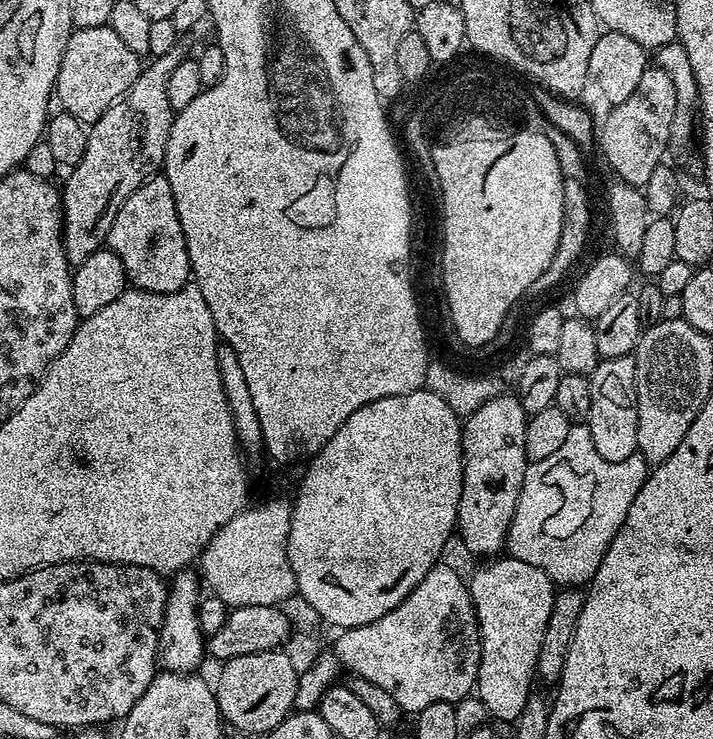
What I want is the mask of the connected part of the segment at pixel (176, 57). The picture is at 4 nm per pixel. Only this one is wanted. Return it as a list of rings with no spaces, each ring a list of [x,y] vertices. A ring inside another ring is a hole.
[[[179,47],[170,50],[170,54],[155,57],[152,65],[141,71],[124,99],[112,104],[88,128],[86,154],[67,173],[64,188],[62,184],[64,257],[69,265],[82,263],[102,247],[122,202],[161,171],[174,115],[170,98],[166,98],[166,82],[170,82],[170,73],[180,59]]]

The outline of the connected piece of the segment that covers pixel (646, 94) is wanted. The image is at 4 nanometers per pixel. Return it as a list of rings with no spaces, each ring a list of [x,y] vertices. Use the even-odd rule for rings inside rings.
[[[649,66],[630,98],[607,109],[608,117],[598,128],[598,151],[605,155],[606,162],[619,169],[623,183],[643,189],[644,184],[650,182],[650,174],[654,174],[656,167],[665,159],[664,151],[670,148],[668,139],[674,108],[673,79],[665,70]]]

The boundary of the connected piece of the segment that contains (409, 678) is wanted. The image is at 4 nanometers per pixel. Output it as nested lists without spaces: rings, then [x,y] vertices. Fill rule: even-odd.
[[[437,562],[436,565],[429,570],[426,578],[422,578],[422,582],[418,582],[418,586],[414,586],[414,590],[405,600],[398,606],[394,606],[394,610],[390,610],[390,614],[382,614],[382,618],[374,618],[374,622],[370,622],[366,626],[354,626],[353,628],[343,629],[339,633],[340,636],[336,640],[336,660],[342,667],[352,676],[361,676],[366,682],[374,682],[374,686],[382,686],[382,690],[386,690],[386,694],[390,694],[390,698],[394,698],[394,702],[398,702],[401,713],[415,714],[426,710],[426,706],[430,706],[430,702],[446,702],[447,704],[455,704],[458,700],[463,700],[476,687],[476,679],[478,678],[478,666],[480,665],[480,621],[476,619],[476,611],[474,610],[474,602],[472,595],[468,589],[465,577],[460,577],[450,565],[445,562]]]

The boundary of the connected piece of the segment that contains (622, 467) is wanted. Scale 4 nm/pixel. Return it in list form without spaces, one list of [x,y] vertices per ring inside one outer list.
[[[587,423],[572,424],[566,442],[558,446],[555,454],[529,463],[518,506],[508,527],[507,555],[530,562],[530,566],[538,566],[538,570],[545,572],[557,585],[587,585],[594,578],[598,566],[602,566],[610,542],[614,542],[618,530],[626,522],[626,514],[630,514],[630,506],[634,506],[634,498],[638,498],[638,490],[642,490],[649,471],[648,461],[639,454],[622,462],[606,462],[606,458],[594,450],[594,438],[590,438]]]

